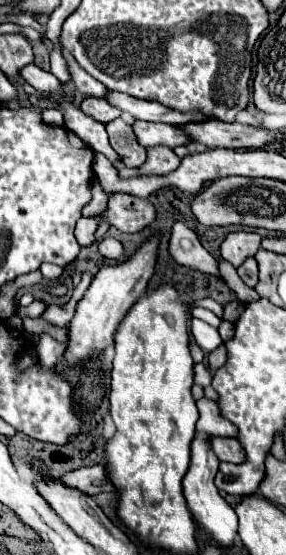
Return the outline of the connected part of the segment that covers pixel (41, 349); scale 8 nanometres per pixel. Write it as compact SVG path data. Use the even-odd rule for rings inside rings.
M41 334L41 342L37 346L37 358L39 358L39 364L43 368L53 368L55 362L61 358L65 350L65 344L59 344L57 340L53 340L49 334Z

